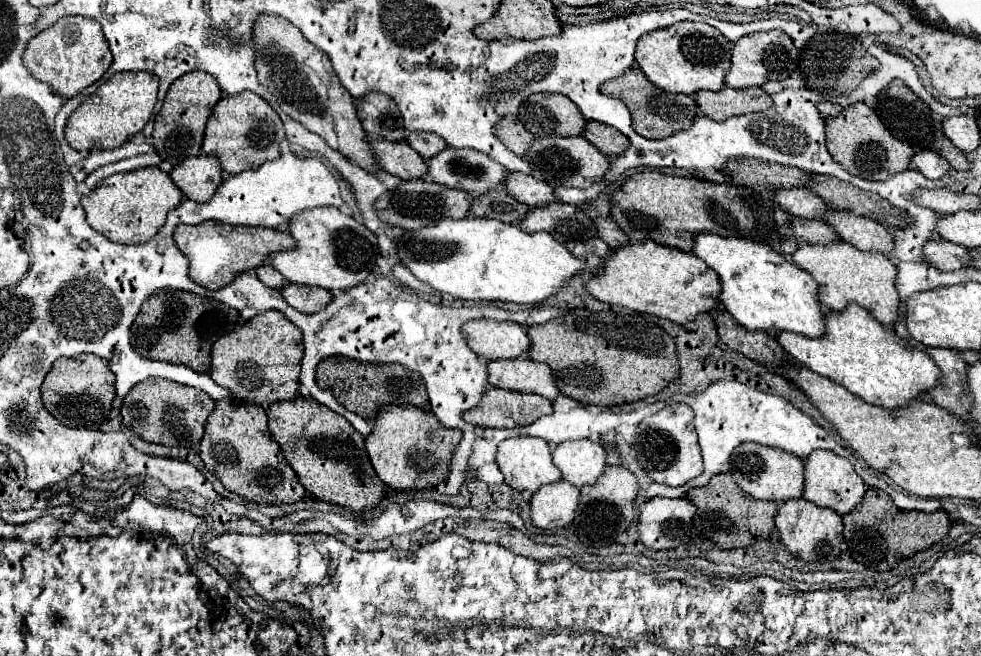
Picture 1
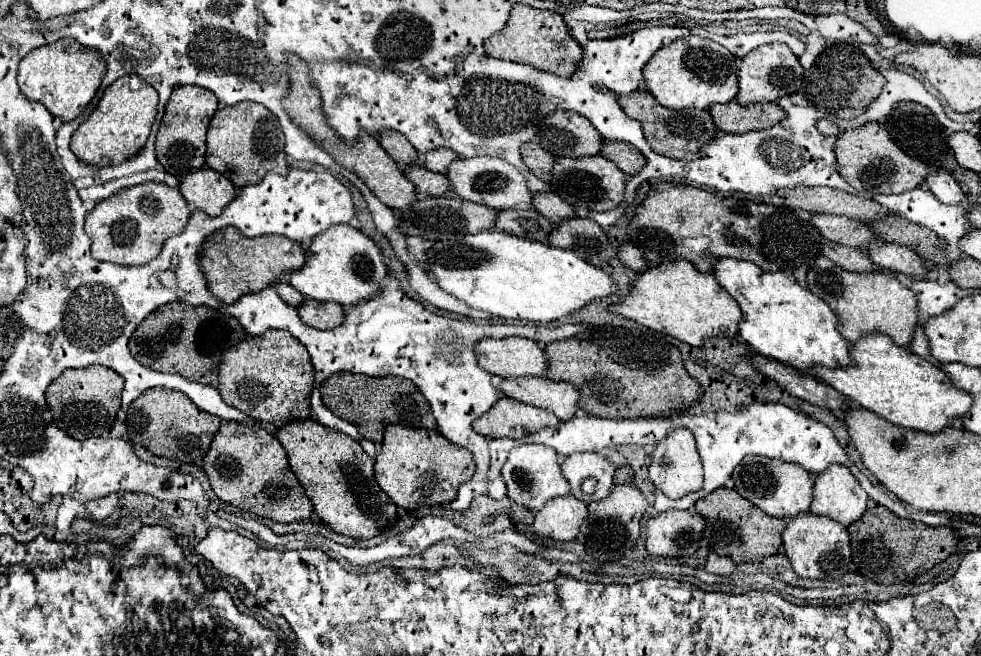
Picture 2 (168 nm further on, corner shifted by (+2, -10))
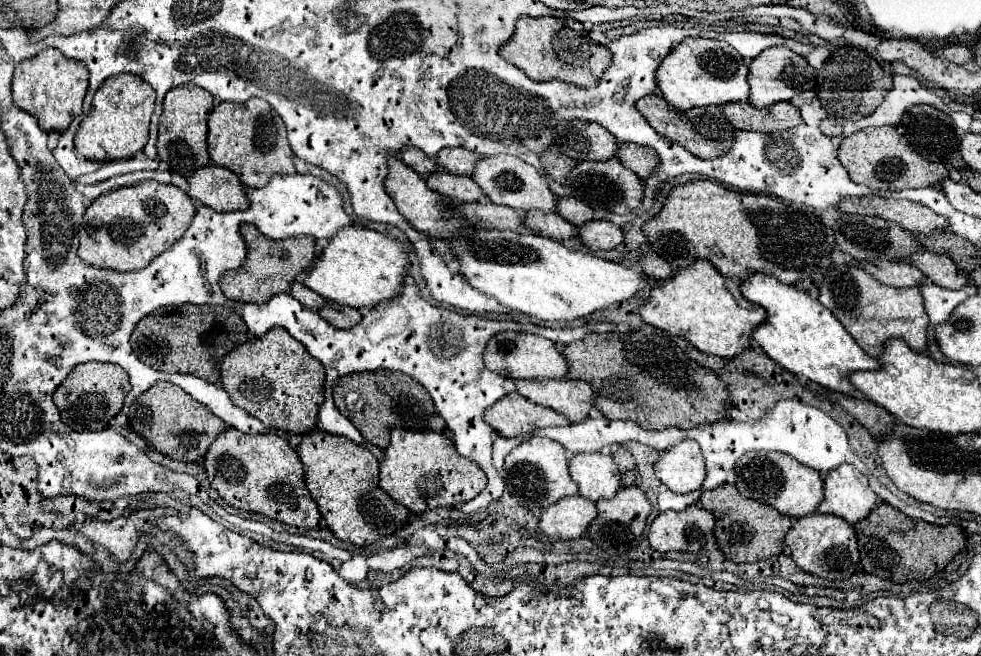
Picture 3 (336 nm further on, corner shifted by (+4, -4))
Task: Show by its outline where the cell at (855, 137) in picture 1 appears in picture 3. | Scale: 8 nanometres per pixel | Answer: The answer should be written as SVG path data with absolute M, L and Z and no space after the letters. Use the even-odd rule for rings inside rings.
M893 126L865 128L851 136L845 136L839 146L839 160L849 172L849 178L873 190L905 190L935 186L947 178L947 168L939 162L929 162L919 156Z

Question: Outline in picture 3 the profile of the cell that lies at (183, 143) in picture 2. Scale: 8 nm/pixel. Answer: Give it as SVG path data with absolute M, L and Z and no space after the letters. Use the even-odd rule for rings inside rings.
M193 84L173 88L163 100L163 114L159 118L157 154L171 170L183 178L189 178L195 170L209 164L207 152L207 118L213 110L213 96Z

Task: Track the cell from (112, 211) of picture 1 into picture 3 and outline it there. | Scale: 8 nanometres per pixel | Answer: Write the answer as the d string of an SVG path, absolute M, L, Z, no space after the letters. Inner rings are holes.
M139 182L107 194L101 194L83 216L79 230L79 258L83 262L107 268L115 272L133 272L145 268L153 258L171 248L195 216L195 206L185 190L161 184L161 182Z

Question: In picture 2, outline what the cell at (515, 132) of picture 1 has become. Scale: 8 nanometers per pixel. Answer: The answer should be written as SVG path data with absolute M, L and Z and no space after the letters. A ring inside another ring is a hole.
M527 142L521 146L521 158L525 162L525 166L541 180L549 182L549 172L553 168L553 156L547 154L539 144Z

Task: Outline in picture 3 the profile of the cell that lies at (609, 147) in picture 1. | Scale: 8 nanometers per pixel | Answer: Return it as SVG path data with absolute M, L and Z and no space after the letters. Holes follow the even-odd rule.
M619 144L617 158L625 168L633 170L641 180L647 180L653 170L659 166L659 156L653 148L647 146L635 146L635 144Z

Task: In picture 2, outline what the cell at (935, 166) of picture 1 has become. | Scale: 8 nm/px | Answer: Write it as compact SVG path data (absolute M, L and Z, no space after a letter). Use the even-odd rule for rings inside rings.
M933 172L929 176L925 176L925 188L929 188L943 204L959 204L965 194L961 190L961 186L957 184L957 180L949 174L949 172Z

